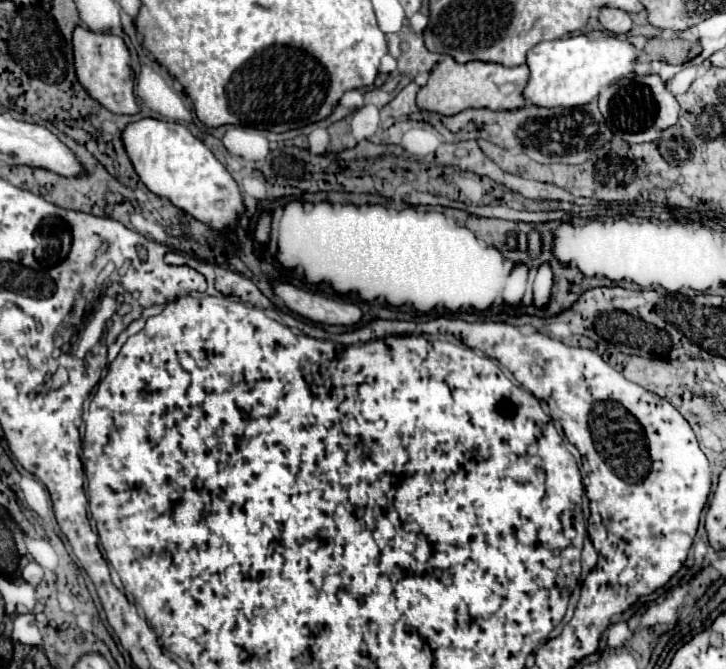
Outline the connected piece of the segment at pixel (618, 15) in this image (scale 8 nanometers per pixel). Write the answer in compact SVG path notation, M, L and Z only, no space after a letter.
M601 7L599 9L599 21L605 29L609 29L611 33L617 33L617 35L627 33L633 27L629 13L623 9L615 9L615 7Z

